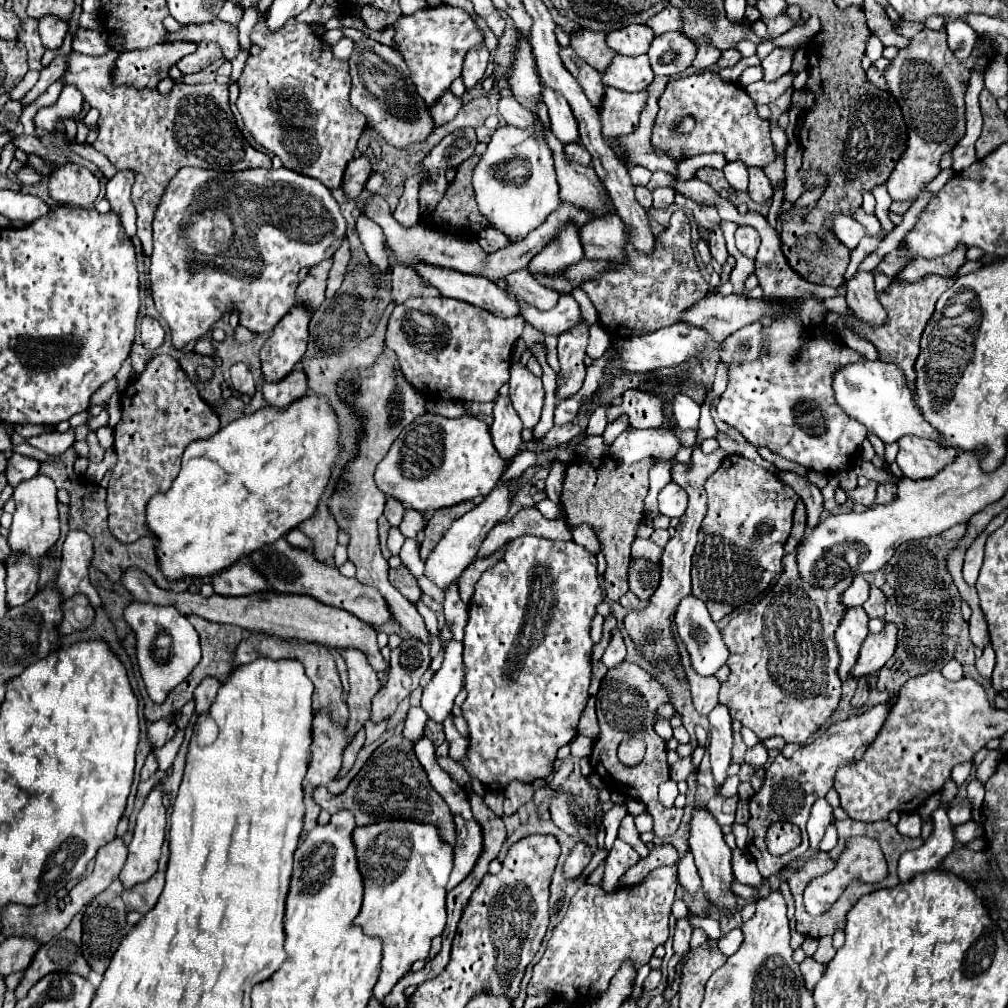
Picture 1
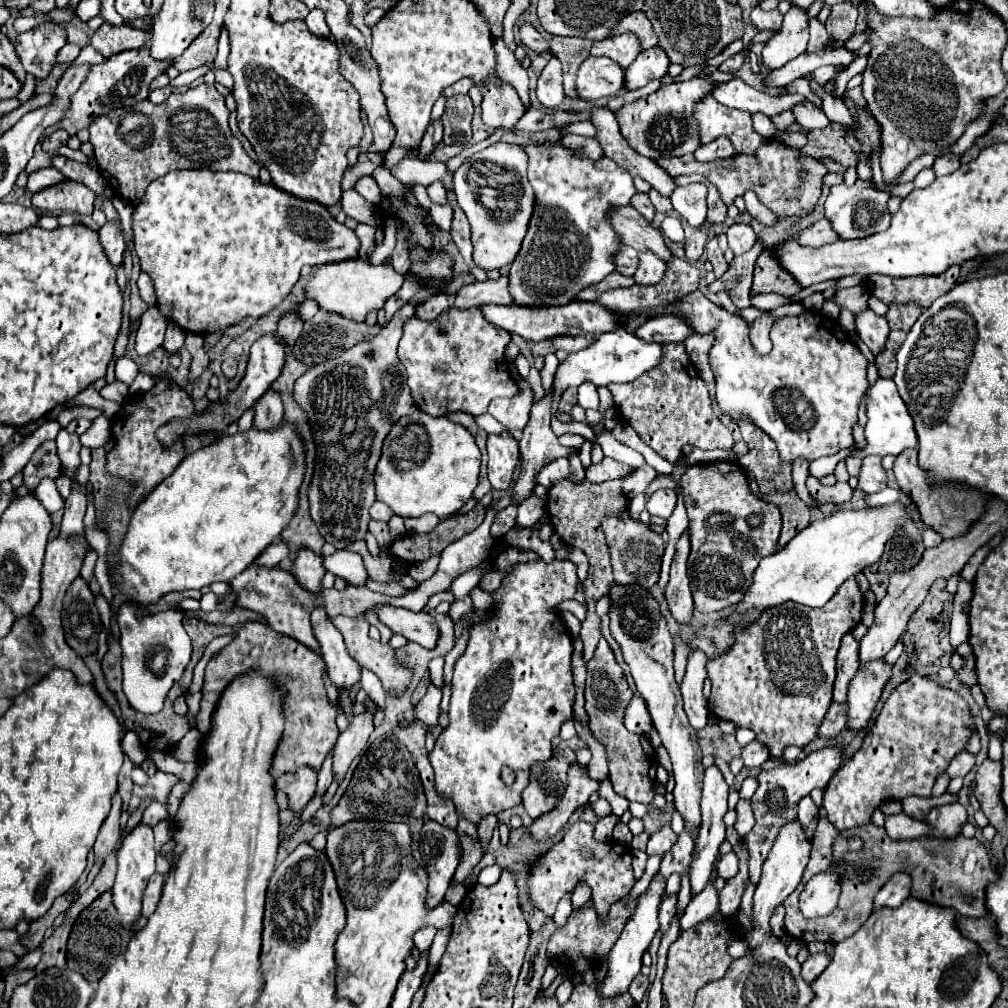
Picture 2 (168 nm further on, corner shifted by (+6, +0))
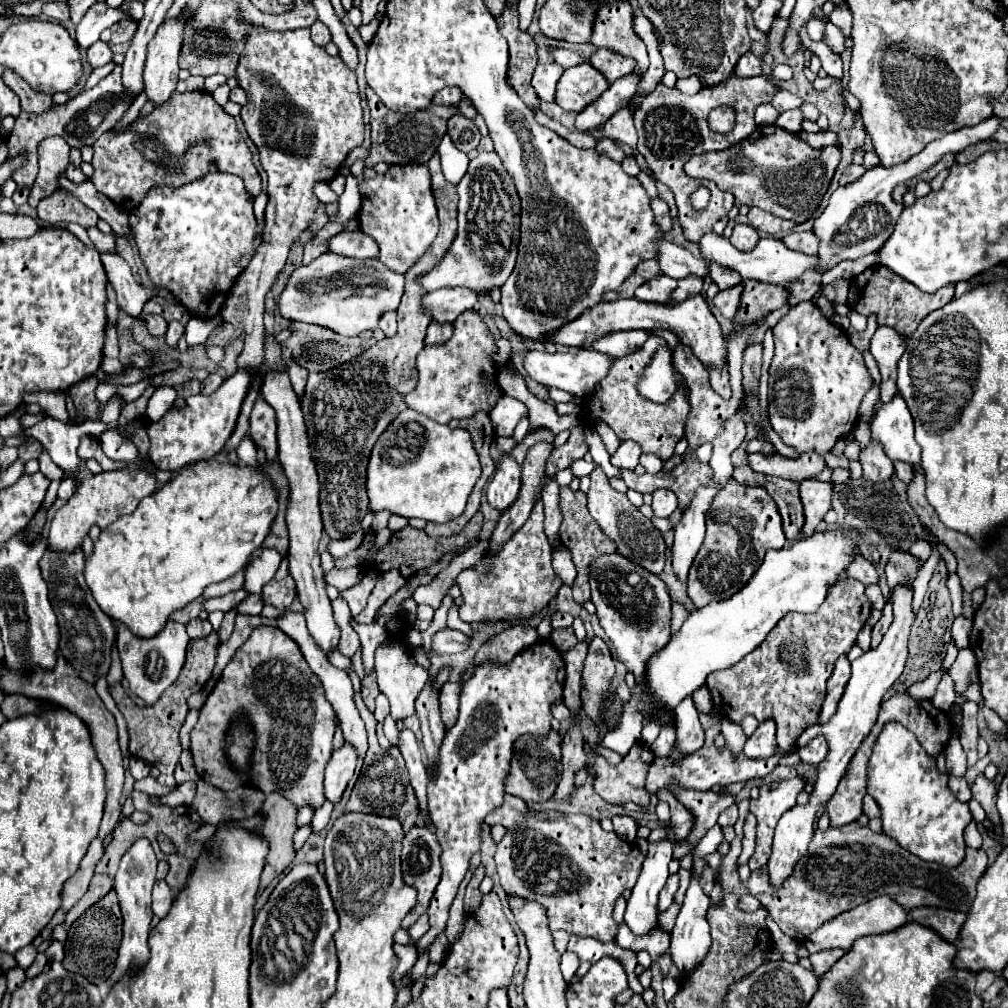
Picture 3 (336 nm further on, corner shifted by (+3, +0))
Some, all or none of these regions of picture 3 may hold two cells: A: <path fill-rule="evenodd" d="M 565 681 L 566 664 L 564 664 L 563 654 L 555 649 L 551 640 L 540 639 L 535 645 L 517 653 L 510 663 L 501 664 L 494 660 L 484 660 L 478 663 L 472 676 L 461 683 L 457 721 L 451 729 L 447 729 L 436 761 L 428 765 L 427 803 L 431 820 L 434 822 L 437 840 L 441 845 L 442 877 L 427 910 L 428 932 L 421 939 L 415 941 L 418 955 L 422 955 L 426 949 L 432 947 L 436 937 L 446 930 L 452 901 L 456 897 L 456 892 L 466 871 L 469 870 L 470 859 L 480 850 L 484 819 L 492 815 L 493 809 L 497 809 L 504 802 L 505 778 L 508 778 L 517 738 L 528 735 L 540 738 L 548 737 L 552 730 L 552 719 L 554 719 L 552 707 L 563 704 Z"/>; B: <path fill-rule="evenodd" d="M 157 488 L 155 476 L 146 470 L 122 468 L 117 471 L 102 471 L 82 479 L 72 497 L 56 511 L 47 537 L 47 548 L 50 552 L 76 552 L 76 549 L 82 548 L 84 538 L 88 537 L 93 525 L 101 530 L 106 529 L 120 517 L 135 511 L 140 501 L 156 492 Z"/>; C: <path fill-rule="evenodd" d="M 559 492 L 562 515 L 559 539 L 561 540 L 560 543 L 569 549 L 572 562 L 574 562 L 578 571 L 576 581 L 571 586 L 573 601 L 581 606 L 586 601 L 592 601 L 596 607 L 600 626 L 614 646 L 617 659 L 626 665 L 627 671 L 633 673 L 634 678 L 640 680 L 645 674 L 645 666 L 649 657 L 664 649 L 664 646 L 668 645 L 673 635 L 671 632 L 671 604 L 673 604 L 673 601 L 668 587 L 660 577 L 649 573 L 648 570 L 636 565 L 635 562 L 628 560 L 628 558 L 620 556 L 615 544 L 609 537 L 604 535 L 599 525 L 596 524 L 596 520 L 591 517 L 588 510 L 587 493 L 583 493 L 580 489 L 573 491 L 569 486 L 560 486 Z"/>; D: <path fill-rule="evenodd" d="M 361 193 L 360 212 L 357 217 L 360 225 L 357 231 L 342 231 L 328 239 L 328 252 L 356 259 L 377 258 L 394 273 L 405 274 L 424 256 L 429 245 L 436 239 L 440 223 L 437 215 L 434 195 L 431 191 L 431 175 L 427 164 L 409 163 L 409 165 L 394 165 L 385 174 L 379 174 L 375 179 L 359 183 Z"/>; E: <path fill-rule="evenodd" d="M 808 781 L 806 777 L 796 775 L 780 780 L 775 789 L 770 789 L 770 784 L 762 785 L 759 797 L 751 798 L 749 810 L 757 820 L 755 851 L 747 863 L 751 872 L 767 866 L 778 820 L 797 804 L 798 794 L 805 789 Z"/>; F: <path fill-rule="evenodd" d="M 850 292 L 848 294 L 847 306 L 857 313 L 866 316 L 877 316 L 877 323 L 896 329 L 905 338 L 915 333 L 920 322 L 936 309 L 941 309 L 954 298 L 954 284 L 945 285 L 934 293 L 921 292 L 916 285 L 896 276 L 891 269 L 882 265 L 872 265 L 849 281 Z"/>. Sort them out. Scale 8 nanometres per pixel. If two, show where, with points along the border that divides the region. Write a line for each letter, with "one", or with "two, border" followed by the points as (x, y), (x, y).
A: one
B: one
C: two, border (616, 552), (602, 553), (588, 567), (591, 599)
D: two, border (360, 230), (365, 232), (376, 243), (378, 248), (377, 257)
E: one
F: one

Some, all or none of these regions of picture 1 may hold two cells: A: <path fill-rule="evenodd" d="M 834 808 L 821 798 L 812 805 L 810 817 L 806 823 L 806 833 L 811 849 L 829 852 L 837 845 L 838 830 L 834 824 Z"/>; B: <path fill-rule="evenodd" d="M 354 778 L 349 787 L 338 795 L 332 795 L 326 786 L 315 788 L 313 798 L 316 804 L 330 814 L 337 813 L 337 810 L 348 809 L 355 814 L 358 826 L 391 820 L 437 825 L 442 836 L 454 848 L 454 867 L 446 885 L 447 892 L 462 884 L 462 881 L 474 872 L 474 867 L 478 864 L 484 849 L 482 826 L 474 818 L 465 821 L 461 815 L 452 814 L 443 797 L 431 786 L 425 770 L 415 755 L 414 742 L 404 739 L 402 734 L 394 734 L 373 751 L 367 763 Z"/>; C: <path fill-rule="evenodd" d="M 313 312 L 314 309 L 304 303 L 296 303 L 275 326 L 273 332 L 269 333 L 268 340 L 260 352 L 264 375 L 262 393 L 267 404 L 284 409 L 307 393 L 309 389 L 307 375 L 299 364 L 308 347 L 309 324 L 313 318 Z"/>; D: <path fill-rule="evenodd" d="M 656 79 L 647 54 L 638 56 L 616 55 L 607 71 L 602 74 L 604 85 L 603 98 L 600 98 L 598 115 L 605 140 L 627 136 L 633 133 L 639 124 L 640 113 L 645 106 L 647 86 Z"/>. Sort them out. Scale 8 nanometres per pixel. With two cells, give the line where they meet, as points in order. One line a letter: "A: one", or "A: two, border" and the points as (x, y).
A: two, border (833, 822), (825, 828), (823, 836), (818, 843), (819, 849)
B: two, border (454, 816), (455, 842), (453, 846)
C: two, border (298, 365), (277, 380), (264, 381)
D: two, border (604, 86), (615, 86), (626, 92), (644, 90)

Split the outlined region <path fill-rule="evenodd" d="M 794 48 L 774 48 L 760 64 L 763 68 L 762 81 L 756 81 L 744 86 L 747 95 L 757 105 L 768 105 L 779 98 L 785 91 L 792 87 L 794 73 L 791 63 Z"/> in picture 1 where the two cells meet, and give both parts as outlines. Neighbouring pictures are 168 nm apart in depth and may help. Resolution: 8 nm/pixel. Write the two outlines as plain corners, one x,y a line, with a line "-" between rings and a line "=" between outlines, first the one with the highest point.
774,48
760,64
763,68
762,80
771,83
784,76
785,73
792,72
791,63
794,55
794,48
=
788,72
774,82
765,83
763,80
756,81
755,83
751,83
751,85
744,86
744,88
756,106
768,105
784,94
787,89
792,87
794,77
794,73

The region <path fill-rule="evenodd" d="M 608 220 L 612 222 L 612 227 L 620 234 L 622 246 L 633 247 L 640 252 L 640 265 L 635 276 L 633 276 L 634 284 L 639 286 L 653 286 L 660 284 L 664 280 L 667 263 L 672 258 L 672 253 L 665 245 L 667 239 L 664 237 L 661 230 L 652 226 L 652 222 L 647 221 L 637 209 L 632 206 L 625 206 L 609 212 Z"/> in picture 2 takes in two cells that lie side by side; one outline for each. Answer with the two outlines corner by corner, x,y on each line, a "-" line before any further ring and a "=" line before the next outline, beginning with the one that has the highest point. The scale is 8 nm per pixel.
625,206
612,210
608,214
608,220
620,234
622,246
633,247
637,252
654,253
665,264
669,263
672,253
665,245
667,239
637,209
=
640,252
640,265
633,276
634,284
639,286
660,284
660,281
664,280
666,267
665,262
654,256
654,253

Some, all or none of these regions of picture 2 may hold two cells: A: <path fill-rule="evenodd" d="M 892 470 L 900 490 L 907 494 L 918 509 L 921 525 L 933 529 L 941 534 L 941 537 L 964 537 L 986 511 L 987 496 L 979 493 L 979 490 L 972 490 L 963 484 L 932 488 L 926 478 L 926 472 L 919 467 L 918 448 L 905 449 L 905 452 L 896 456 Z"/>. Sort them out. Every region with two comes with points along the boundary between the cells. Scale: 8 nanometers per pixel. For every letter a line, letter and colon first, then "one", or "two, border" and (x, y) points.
A: one

